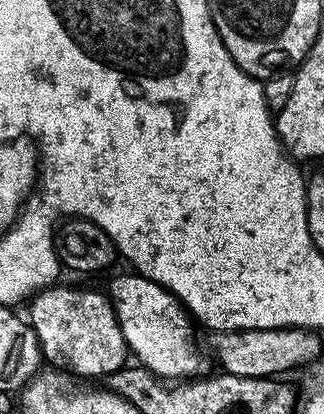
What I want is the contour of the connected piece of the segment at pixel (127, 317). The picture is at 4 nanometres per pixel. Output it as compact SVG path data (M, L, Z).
M112 274L111 284L105 287L105 294L110 299L117 321L121 325L128 352L134 358L136 355L139 358L136 360L160 379L178 381L198 376L204 370L204 352L201 347L199 352L199 347L195 344L196 328L187 308L172 291L166 291L164 287L143 275L130 274Z

